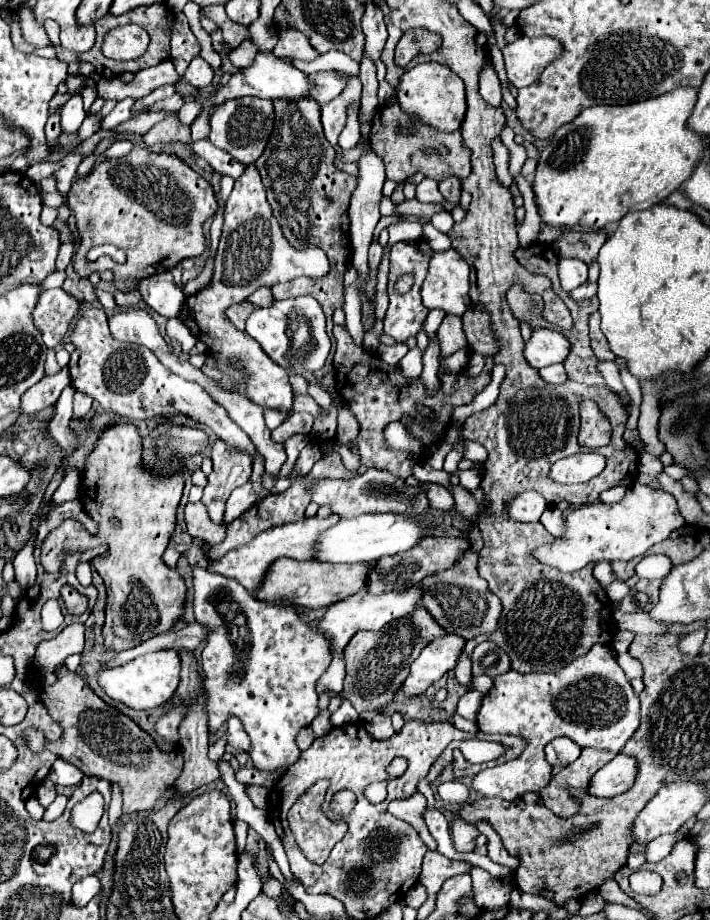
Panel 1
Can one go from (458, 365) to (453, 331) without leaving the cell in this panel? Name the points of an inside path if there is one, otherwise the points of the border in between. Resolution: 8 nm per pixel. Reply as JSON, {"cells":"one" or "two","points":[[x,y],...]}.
{"cells":"two","points":[[440,357],[449,357],[455,354],[455,352],[458,352],[460,349],[468,349]]}

